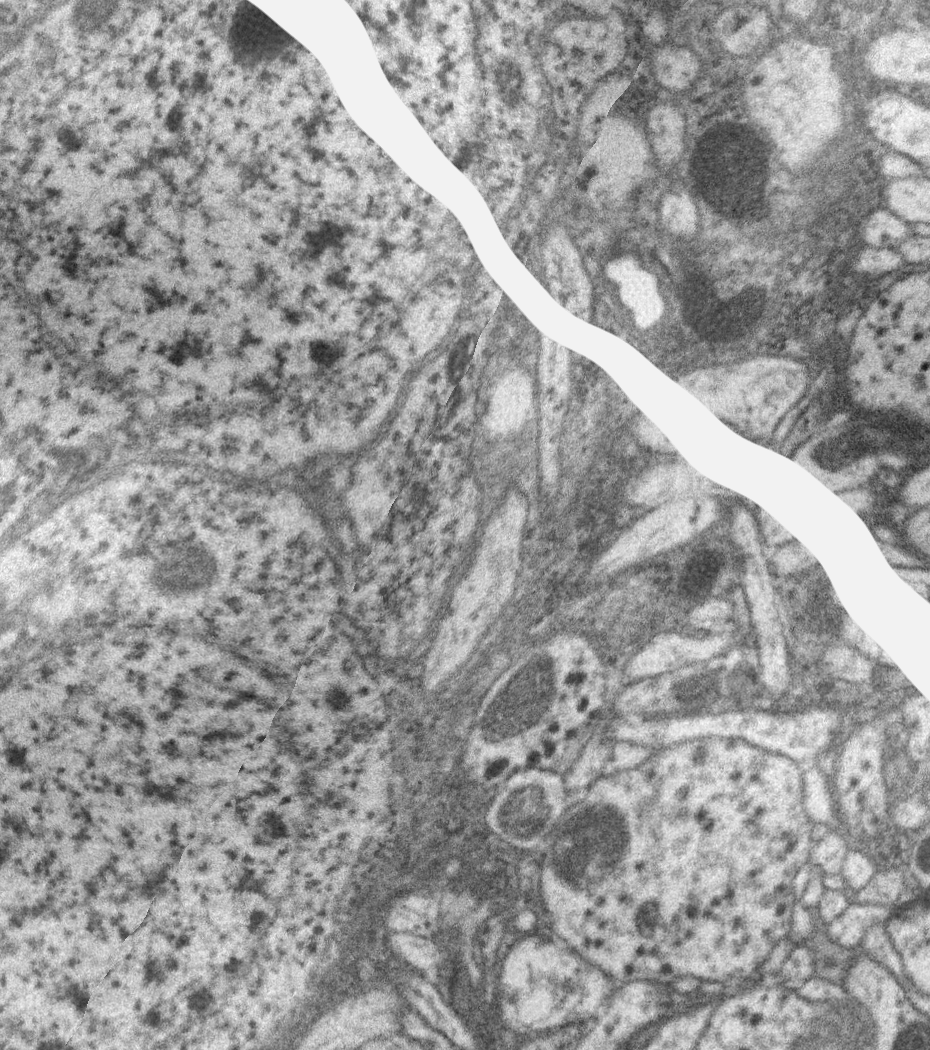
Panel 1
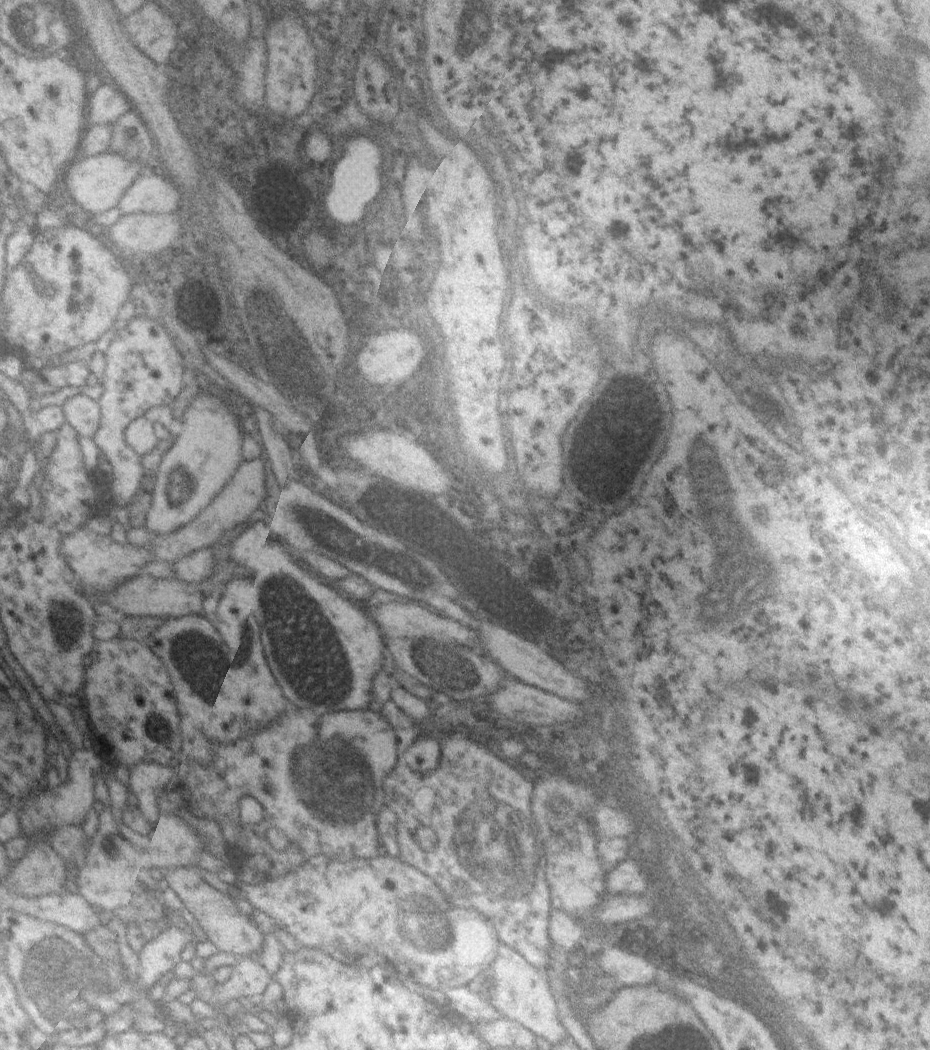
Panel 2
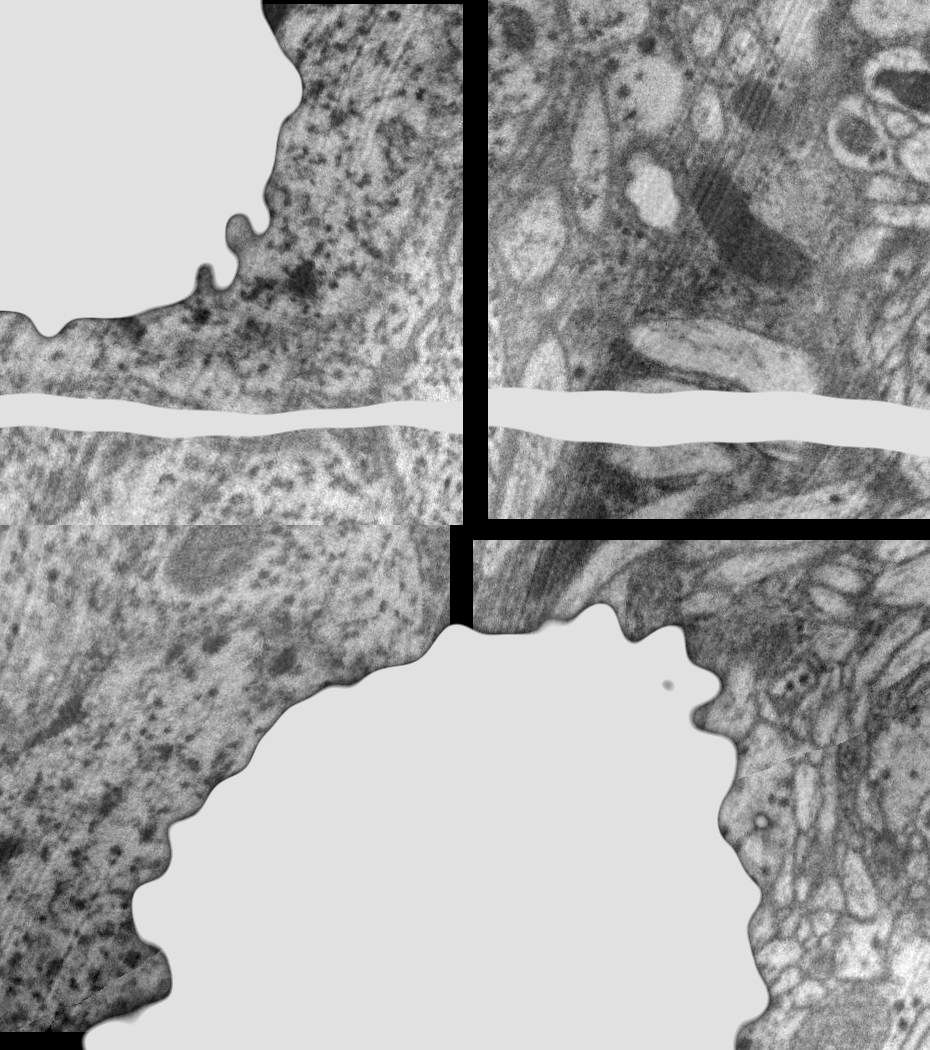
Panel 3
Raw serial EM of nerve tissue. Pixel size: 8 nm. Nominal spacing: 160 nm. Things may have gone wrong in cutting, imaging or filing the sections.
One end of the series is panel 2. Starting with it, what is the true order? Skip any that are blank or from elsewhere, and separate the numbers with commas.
2, 3, 1

